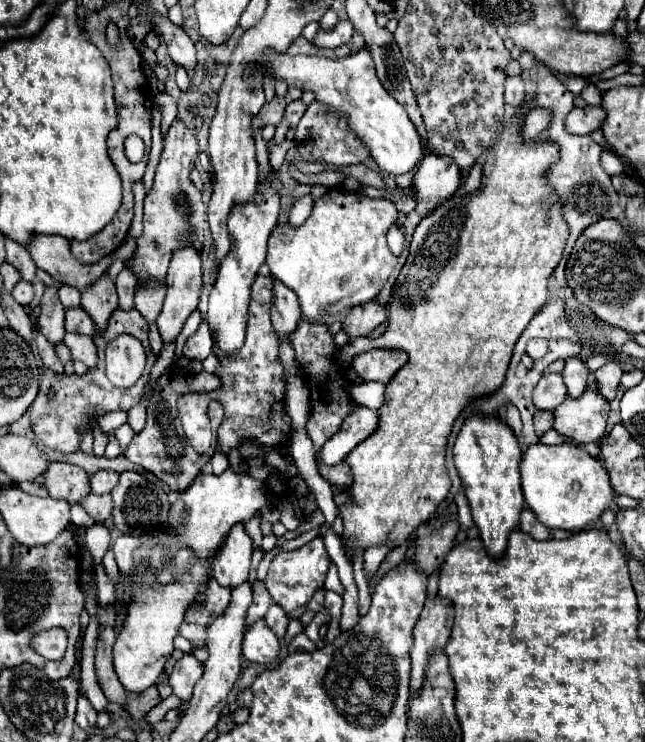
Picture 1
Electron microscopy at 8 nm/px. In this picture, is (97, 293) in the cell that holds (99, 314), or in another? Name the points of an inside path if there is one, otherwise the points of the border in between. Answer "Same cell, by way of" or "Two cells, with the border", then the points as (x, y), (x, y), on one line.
Same cell, by way of (95, 304)

